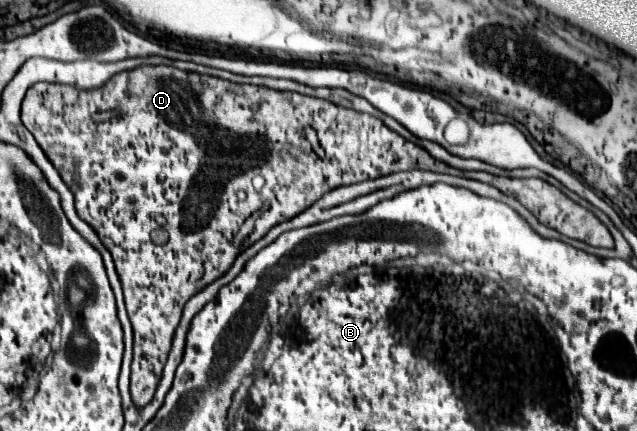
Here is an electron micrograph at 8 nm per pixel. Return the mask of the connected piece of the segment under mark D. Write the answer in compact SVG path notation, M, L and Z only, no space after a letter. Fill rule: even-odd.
M172 66L132 68L112 76L102 88L92 90L38 82L26 92L22 102L22 122L74 192L78 216L98 232L102 244L114 258L128 318L134 328L130 394L136 408L144 408L156 392L174 330L188 298L222 276L234 258L244 248L260 240L272 226L294 218L332 188L412 168L446 172L498 186L504 194L514 196L530 208L544 226L550 226L568 238L600 248L614 246L608 228L588 208L576 204L560 188L540 178L516 180L496 178L488 172L462 172L432 158L424 148L404 140L374 116L296 92L234 84L206 74L176 70ZM98 112L114 112L114 116L108 120L94 120L92 116ZM306 128L316 132L322 148L320 152L308 142L304 134ZM254 176L264 178L264 186L260 190L252 186ZM238 190L246 192L246 200L236 198ZM158 214L166 218L164 228L170 234L166 244L154 244L150 238L152 230L158 226Z

